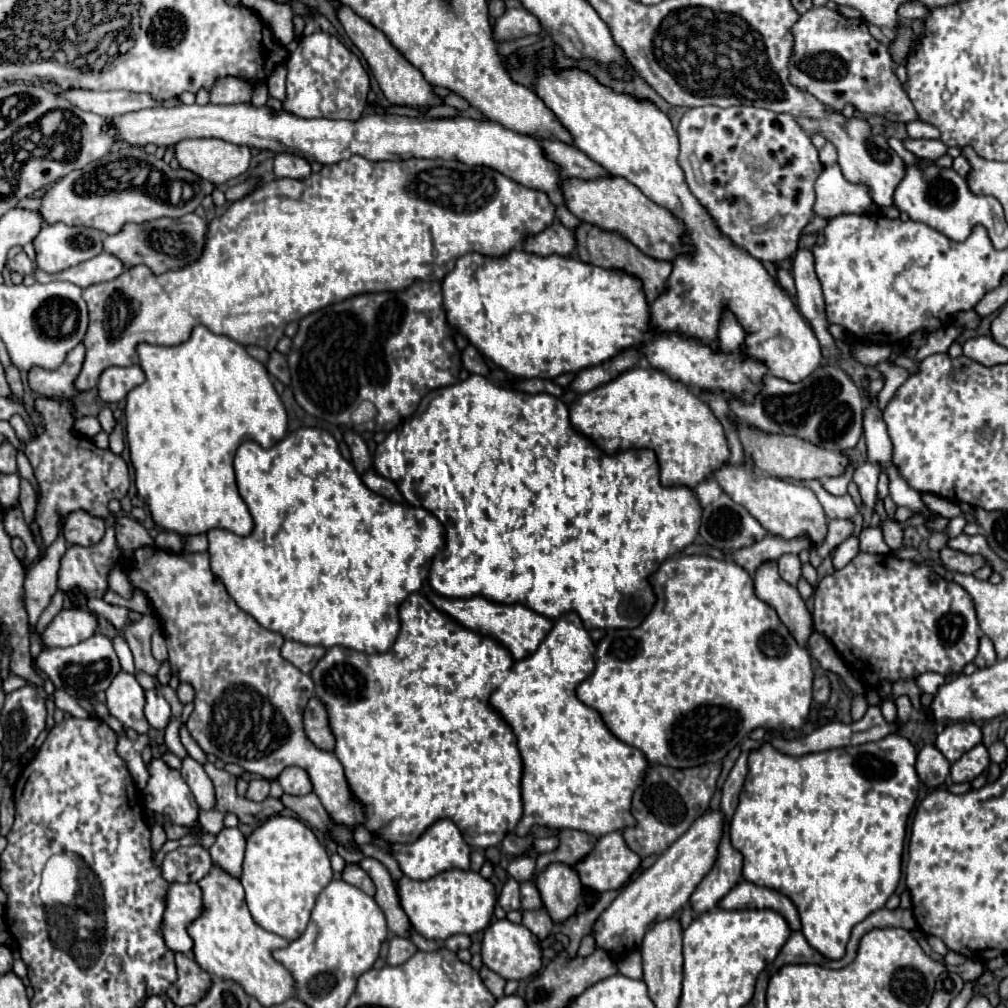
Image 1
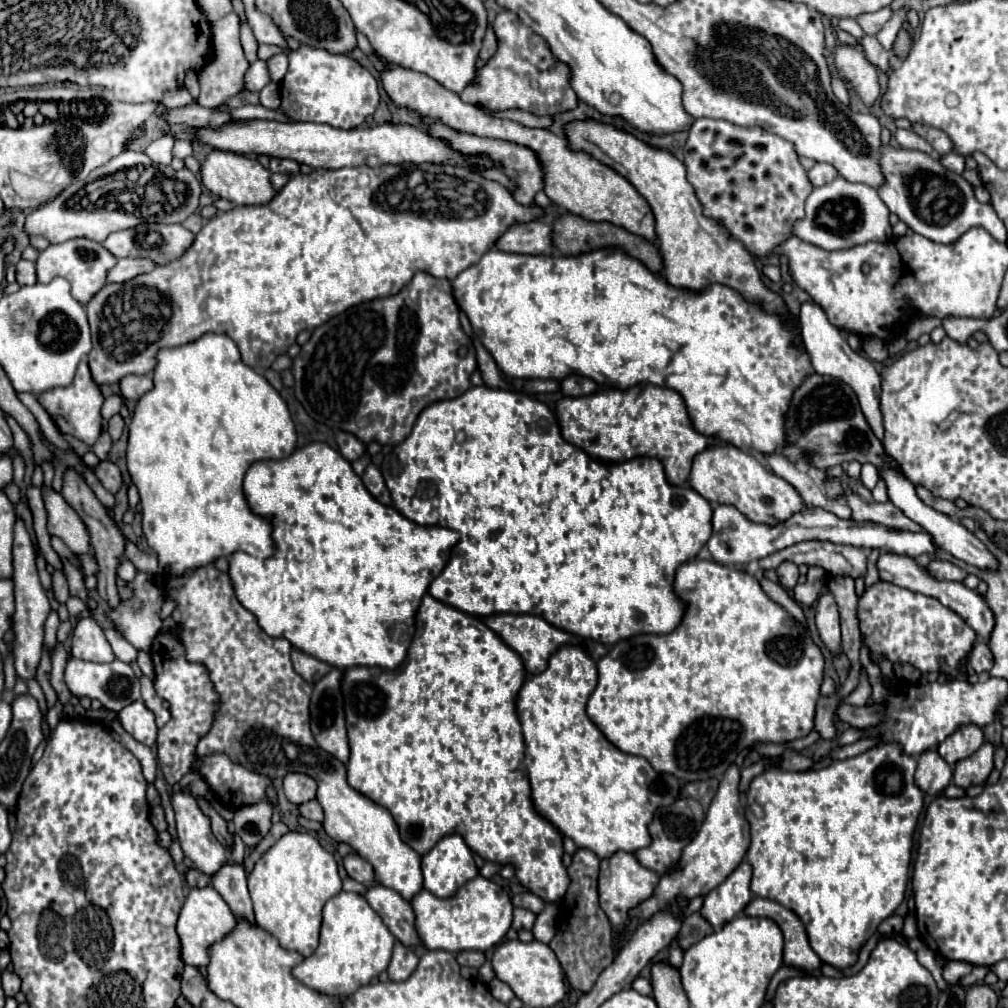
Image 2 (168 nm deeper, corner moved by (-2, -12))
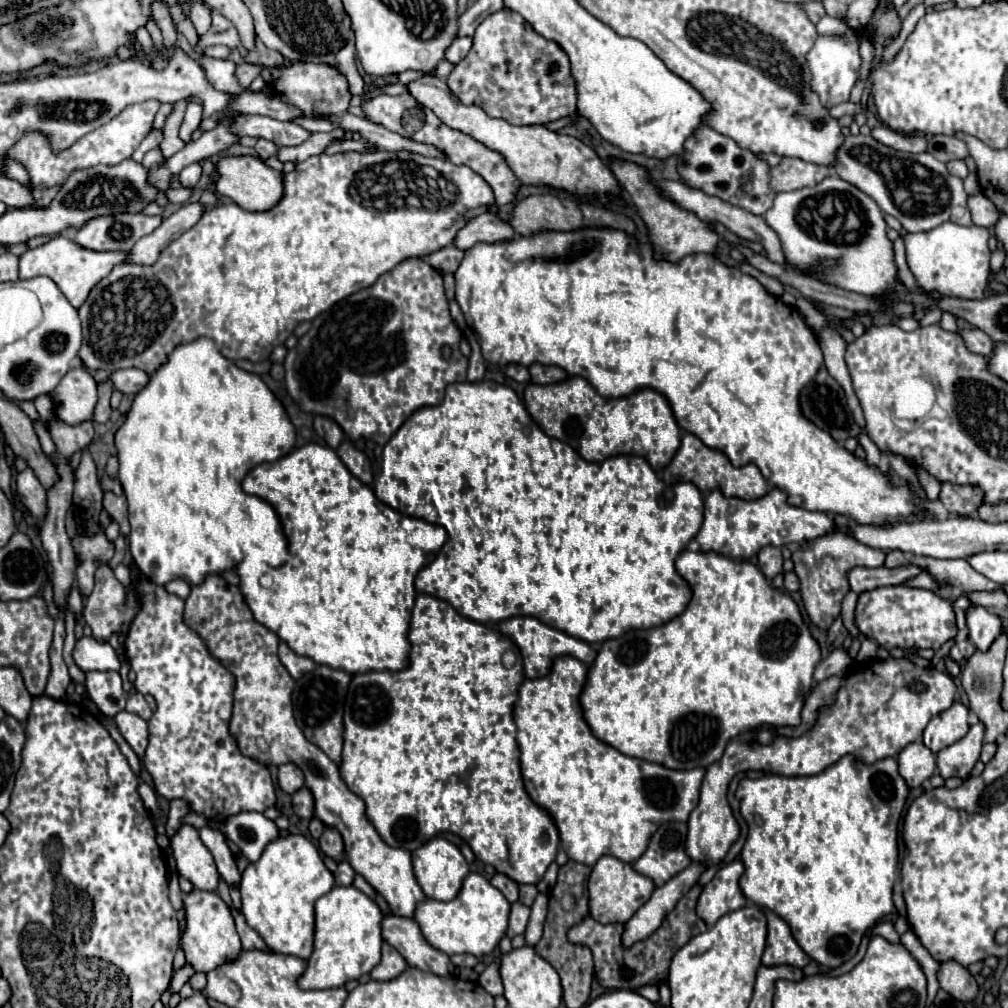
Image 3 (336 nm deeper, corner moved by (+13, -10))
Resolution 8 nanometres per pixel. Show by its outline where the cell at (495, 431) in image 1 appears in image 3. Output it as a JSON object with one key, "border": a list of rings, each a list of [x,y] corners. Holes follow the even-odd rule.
{"border":[[[464,381],[464,383],[448,385],[444,401],[440,405],[420,407],[418,411],[414,411],[402,423],[396,435],[392,435],[392,439],[384,447],[384,453],[371,467],[374,473],[374,495],[382,503],[390,505],[402,515],[424,519],[448,531],[448,541],[444,543],[436,559],[416,575],[416,591],[448,601],[452,607],[456,607],[456,611],[460,611],[460,615],[468,619],[474,619],[478,623],[500,623],[508,617],[530,615],[576,639],[588,643],[600,643],[612,637],[620,637],[624,631],[630,629],[648,629],[648,627],[664,625],[670,619],[678,617],[686,609],[692,597],[688,583],[676,573],[674,561],[686,549],[688,541],[694,539],[696,533],[700,531],[700,523],[702,523],[700,491],[692,483],[676,483],[668,487],[652,471],[648,461],[638,455],[616,455],[602,463],[584,461],[570,445],[564,445],[562,441],[544,435],[544,431],[540,431],[536,421],[528,415],[518,395],[506,385],[494,381],[480,381],[480,383]]]}

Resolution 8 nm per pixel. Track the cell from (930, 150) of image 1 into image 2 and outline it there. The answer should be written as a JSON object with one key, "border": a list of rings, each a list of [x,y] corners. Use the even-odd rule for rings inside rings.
{"border":[[[949,153],[947,157],[941,157],[943,165],[947,165],[947,169],[951,169],[953,173],[963,173],[965,171],[965,157],[959,153]]]}

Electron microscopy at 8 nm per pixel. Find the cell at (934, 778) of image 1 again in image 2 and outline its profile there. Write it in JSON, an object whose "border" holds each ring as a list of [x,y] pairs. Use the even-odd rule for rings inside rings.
{"border":[[[933,749],[923,751],[917,759],[915,783],[927,795],[941,795],[941,791],[951,783],[951,765]]]}

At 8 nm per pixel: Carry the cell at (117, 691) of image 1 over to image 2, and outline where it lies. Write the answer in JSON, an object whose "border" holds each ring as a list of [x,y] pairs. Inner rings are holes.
{"border":[[[135,701],[131,705],[127,705],[127,709],[123,709],[119,713],[121,725],[123,729],[133,735],[139,743],[153,747],[157,741],[157,725],[155,725],[155,715],[143,705],[143,701]]]}

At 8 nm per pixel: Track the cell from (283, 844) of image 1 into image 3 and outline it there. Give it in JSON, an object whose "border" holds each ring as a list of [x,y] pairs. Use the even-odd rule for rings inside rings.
{"border":[[[302,835],[276,837],[262,851],[260,859],[250,863],[240,879],[240,895],[242,895],[242,913],[248,925],[260,933],[266,941],[268,949],[274,953],[296,955],[300,959],[308,959],[312,953],[312,937],[314,937],[314,903],[318,897],[328,893],[334,887],[334,875],[326,869],[318,849]]]}

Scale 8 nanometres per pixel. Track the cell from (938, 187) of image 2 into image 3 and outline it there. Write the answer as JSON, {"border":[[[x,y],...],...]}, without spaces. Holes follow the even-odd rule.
{"border":[[[850,135],[838,151],[834,171],[844,181],[870,195],[878,207],[896,217],[908,233],[926,233],[946,221],[966,227],[972,225],[962,179],[950,175],[946,165],[936,161],[930,153],[904,153],[878,143],[870,135]]]}

